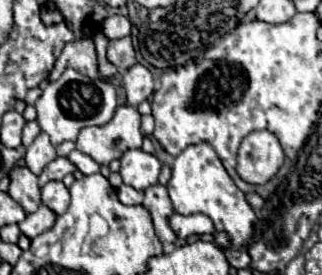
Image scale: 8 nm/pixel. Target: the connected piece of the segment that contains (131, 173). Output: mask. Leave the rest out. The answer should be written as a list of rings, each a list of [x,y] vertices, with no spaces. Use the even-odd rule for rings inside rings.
[[[142,149],[126,151],[120,159],[120,175],[124,183],[138,191],[144,191],[146,187],[158,183],[160,167],[160,161]]]

